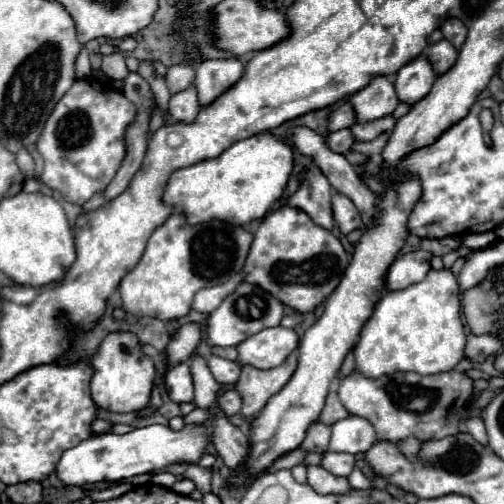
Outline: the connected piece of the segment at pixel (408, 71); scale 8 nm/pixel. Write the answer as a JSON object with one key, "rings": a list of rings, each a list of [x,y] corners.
{"rings":[[[420,54],[418,58],[414,58],[412,62],[408,62],[396,72],[394,86],[402,102],[416,104],[430,92],[434,80],[436,80],[436,72],[432,64],[424,54]]]}

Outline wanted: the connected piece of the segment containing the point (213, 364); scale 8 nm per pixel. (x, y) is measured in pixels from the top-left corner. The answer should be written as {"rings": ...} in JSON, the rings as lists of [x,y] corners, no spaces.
{"rings":[[[210,356],[208,368],[210,368],[212,376],[216,378],[216,382],[220,382],[220,384],[236,384],[238,382],[240,366],[232,360],[226,360],[226,358],[220,358],[220,356]]]}

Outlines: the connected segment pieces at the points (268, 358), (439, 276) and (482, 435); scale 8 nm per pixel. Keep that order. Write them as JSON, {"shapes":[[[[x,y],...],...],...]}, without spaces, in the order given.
{"shapes":[[[[266,328],[254,336],[242,340],[238,350],[238,364],[240,366],[254,366],[260,370],[276,368],[286,360],[286,356],[298,346],[298,334],[292,328]]],[[[448,268],[430,270],[424,280],[378,298],[354,348],[356,370],[370,378],[390,372],[448,372],[464,358],[464,346],[458,278]]],[[[470,418],[466,422],[466,430],[480,442],[480,444],[488,444],[486,440],[486,430],[484,430],[484,420],[482,418]]]]}

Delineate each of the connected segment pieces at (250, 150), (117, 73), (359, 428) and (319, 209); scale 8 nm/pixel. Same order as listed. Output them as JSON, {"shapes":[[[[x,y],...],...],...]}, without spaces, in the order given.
{"shapes":[[[[264,132],[264,134],[256,134],[256,136],[250,136],[246,140],[232,144],[218,158],[202,160],[188,168],[176,170],[168,180],[164,202],[180,208],[180,212],[186,214],[190,224],[202,224],[208,220],[224,220],[230,224],[246,226],[248,222],[256,218],[264,218],[266,212],[280,200],[292,170],[294,170],[294,148],[286,140],[280,140],[278,136]]],[[[114,52],[110,56],[104,56],[102,60],[102,70],[112,78],[112,80],[124,80],[128,76],[128,68],[124,64],[124,56],[120,52]]],[[[348,416],[332,424],[332,438],[328,450],[360,454],[376,442],[374,426],[360,416]]],[[[312,166],[310,170],[306,170],[300,188],[286,200],[286,206],[304,210],[314,224],[332,230],[334,218],[330,198],[332,198],[332,186],[328,178],[322,174],[318,166]]]]}

